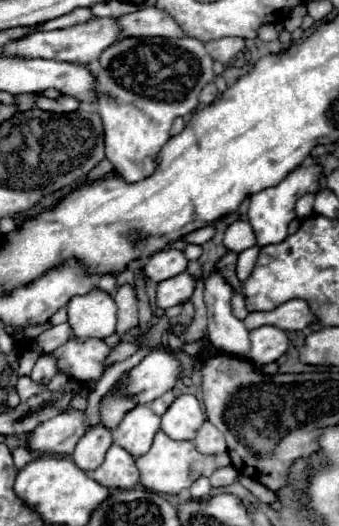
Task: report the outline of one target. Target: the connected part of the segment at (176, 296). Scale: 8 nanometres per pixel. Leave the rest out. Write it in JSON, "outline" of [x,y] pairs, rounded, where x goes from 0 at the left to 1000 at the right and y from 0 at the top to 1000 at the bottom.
{"outline":[[[534,517],[499,532],[469,536],[463,544],[463,582],[493,589],[516,578],[552,574],[569,563],[575,529],[558,517]]]}

